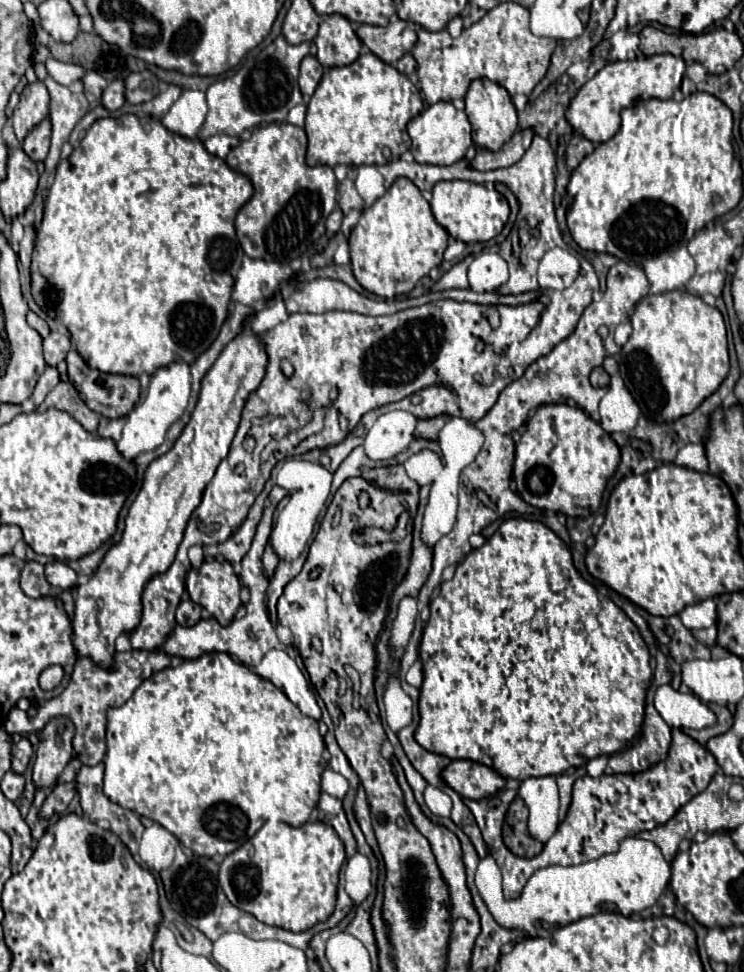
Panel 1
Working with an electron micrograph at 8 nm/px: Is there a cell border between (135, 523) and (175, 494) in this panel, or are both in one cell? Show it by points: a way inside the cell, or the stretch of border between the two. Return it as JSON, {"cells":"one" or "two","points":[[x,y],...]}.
{"cells":"one","points":[[142,527],[159,516]]}

